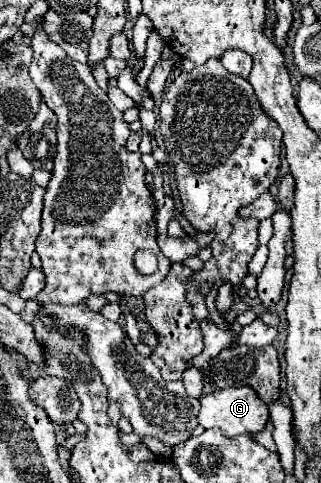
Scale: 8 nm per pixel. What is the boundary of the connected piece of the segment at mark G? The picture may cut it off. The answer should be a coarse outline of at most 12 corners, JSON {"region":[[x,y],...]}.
{"region":[[248,385],[200,399],[198,423],[226,437],[258,433],[268,405]]}

